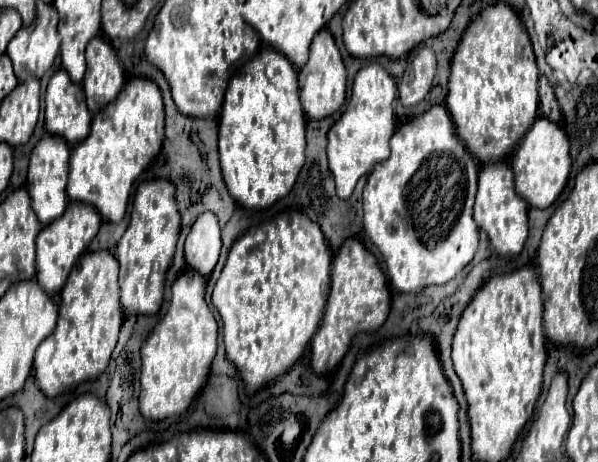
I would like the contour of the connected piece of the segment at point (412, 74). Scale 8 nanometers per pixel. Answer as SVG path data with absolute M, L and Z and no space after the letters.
M422 49L410 65L412 71L406 71L404 77L398 81L398 99L402 105L416 105L420 103L430 87L436 73L436 55L432 49Z

